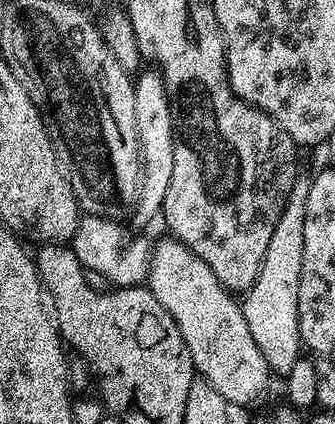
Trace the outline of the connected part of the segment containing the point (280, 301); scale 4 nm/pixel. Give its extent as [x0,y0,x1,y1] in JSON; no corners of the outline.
[242,179,308,375]

